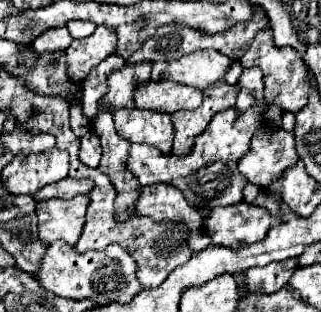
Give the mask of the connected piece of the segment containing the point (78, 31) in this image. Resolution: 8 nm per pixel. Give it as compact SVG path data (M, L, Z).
M76 21L76 23L68 23L68 31L74 39L80 39L80 37L92 35L96 31L96 25L88 23L88 21Z

